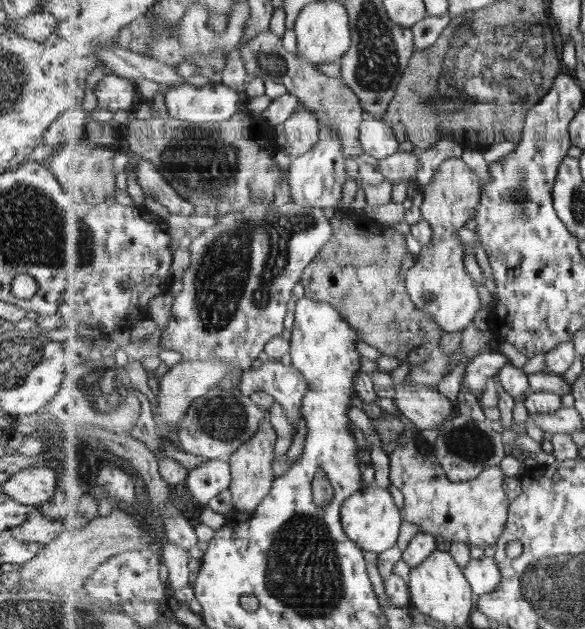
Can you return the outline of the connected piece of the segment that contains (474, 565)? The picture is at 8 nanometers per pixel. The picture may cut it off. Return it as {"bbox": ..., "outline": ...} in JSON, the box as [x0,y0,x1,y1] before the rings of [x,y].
{"bbox":[464,557,502,597],"outline":[[[493,557],[472,559],[464,570],[476,597],[496,591],[502,580],[500,565]]]}

